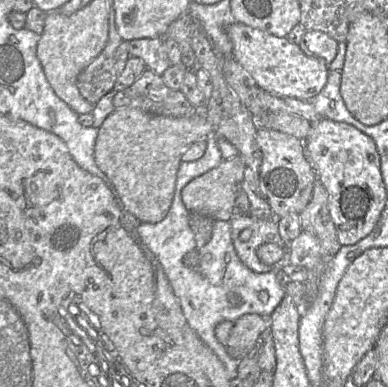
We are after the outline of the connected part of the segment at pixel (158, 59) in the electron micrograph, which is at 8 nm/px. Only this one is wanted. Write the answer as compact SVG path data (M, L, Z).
M142 38L128 41L128 52L131 57L143 61L146 68L161 76L170 67L163 38Z

